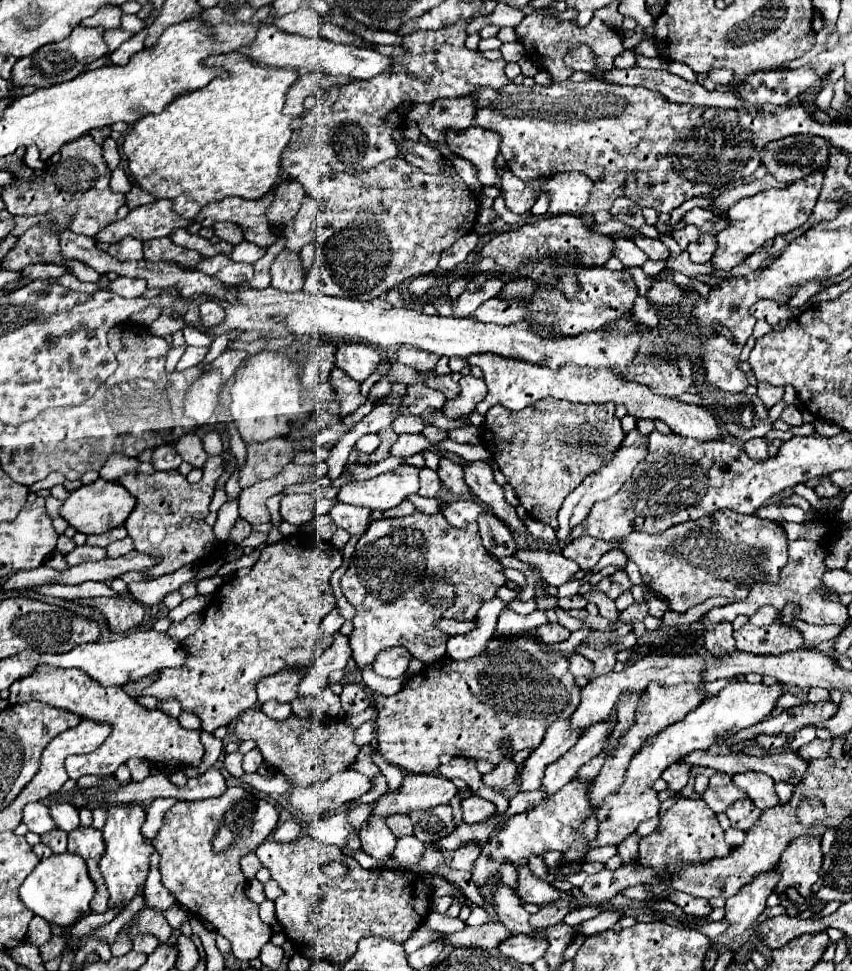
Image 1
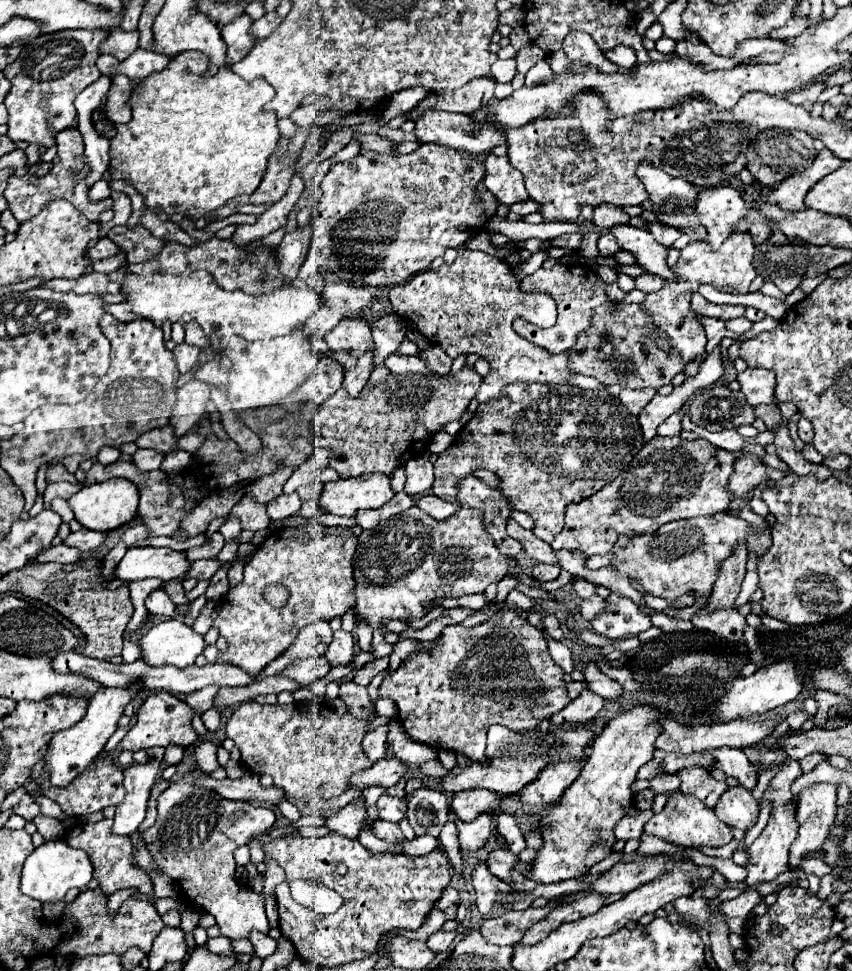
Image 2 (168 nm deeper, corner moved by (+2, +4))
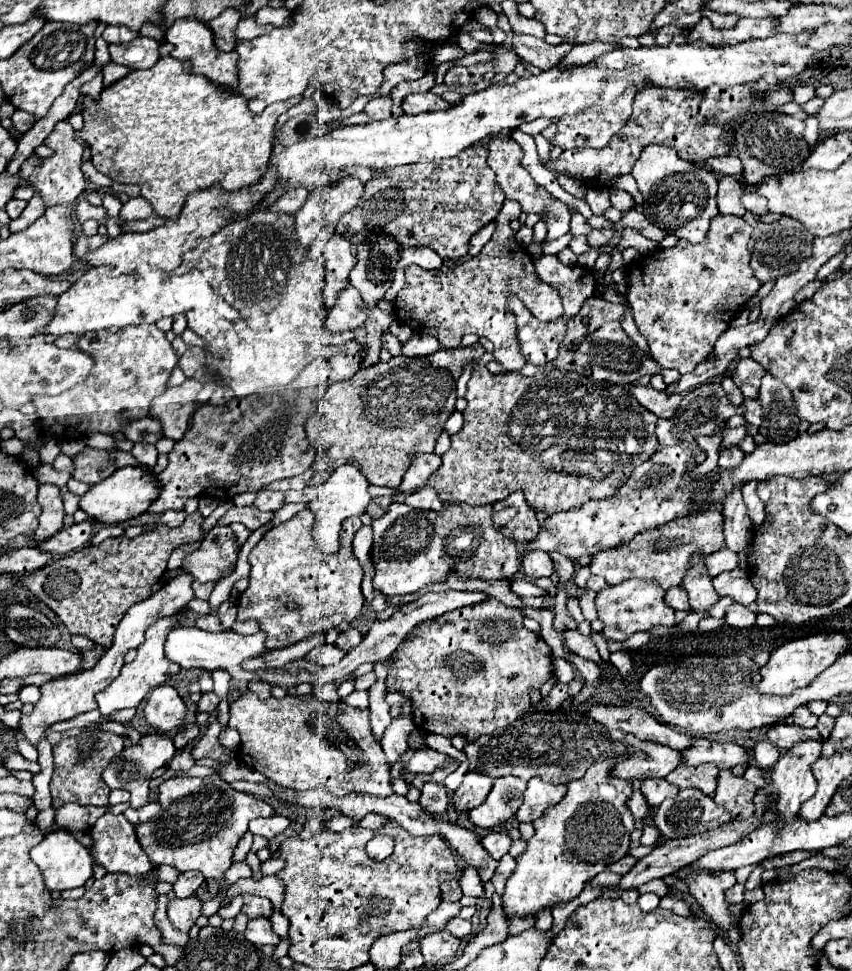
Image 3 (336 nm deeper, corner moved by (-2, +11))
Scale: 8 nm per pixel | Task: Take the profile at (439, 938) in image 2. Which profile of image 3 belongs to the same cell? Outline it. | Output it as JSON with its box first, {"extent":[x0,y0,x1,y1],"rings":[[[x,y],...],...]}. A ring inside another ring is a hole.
{"extent":[446,917,472,939],"rings":[[[454,917],[454,919],[446,925],[446,931],[452,933],[454,937],[458,937],[458,939],[464,939],[464,937],[468,937],[468,935],[472,933],[472,923],[470,923],[470,919]]]}

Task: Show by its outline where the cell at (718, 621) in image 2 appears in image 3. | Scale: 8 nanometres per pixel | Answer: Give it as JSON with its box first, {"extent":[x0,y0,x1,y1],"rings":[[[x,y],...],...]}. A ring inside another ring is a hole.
{"extent":[684,557,718,611],"rings":[[[692,557],[692,569],[688,569],[688,573],[684,575],[684,589],[688,591],[690,607],[694,611],[708,609],[718,601],[718,593],[712,587],[702,557]]]}

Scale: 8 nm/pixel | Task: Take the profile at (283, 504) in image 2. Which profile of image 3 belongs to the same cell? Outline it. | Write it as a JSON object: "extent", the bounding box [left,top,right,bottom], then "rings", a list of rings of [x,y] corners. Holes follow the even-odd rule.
{"extent":[252,489,284,511],"rings":[[[260,489],[252,503],[252,507],[262,511],[278,511],[282,505],[284,505],[284,493],[270,491],[270,489]]]}

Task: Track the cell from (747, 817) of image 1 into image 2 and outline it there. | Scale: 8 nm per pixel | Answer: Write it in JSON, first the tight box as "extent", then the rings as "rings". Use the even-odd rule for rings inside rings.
{"extent":[714,786,758,830],"rings":[[[734,786],[734,788],[728,788],[720,796],[714,812],[726,826],[736,826],[740,830],[748,830],[756,824],[758,804],[746,788]]]}

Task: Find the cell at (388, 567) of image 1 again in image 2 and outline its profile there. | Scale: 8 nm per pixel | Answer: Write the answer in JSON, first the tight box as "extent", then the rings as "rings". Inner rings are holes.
{"extent":[354,506,510,640],"rings":[[[412,506],[402,514],[384,520],[372,530],[362,530],[358,536],[358,546],[354,552],[354,614],[356,622],[364,620],[374,632],[382,632],[384,640],[398,640],[398,632],[390,632],[384,620],[406,620],[426,616],[428,606],[438,598],[458,598],[474,592],[484,592],[488,584],[500,582],[508,574],[510,558],[500,554],[492,542],[492,536],[484,532],[482,514],[474,508],[462,506],[452,518],[438,522],[432,516],[424,514],[420,508]]]}

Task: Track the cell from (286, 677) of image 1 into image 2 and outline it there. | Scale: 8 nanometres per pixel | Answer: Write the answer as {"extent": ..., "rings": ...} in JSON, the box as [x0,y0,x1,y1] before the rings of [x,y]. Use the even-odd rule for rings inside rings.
{"extent":[278,658,330,688],"rings":[[[304,658],[304,660],[294,660],[288,664],[288,668],[280,670],[278,676],[288,676],[290,680],[296,680],[302,688],[308,688],[312,682],[324,678],[330,670],[330,664],[326,658]]]}

